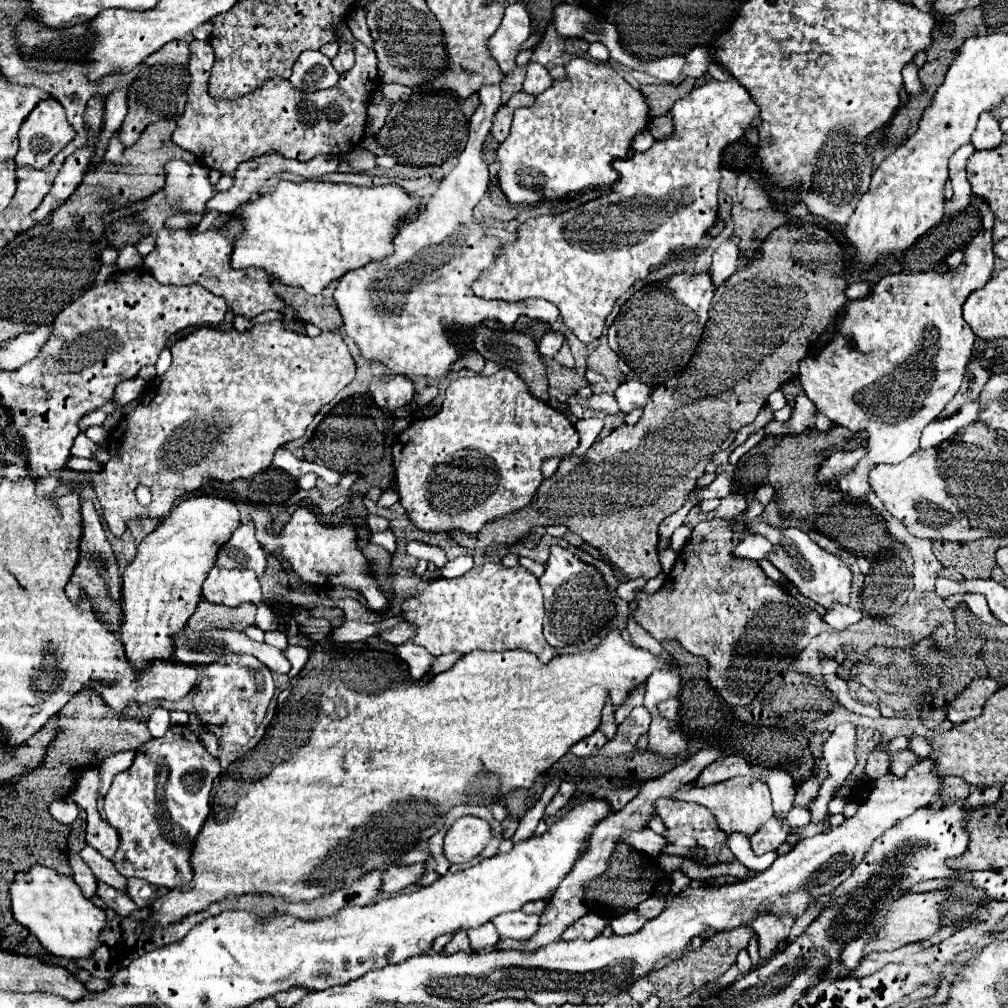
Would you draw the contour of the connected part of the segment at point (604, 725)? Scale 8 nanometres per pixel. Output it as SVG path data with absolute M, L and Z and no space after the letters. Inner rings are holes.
M607 700L605 702L607 706L603 708L603 716L601 716L601 726L599 726L599 730L603 730L605 732L605 736L607 736L607 740L611 740L613 736L615 736L615 730L617 730L617 722L615 722L615 706L613 706L613 702L611 700Z

